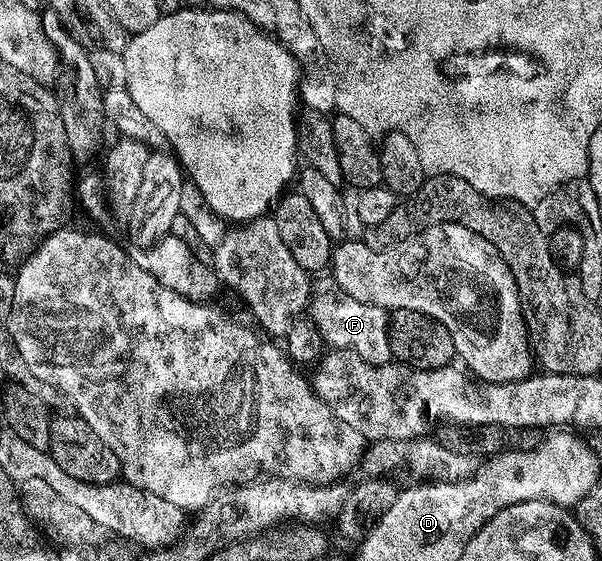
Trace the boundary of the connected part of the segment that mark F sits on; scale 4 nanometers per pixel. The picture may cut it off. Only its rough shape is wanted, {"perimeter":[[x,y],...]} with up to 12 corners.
{"perimeter":[[334,287],[309,296],[328,349],[370,364],[393,357],[384,309]]}

